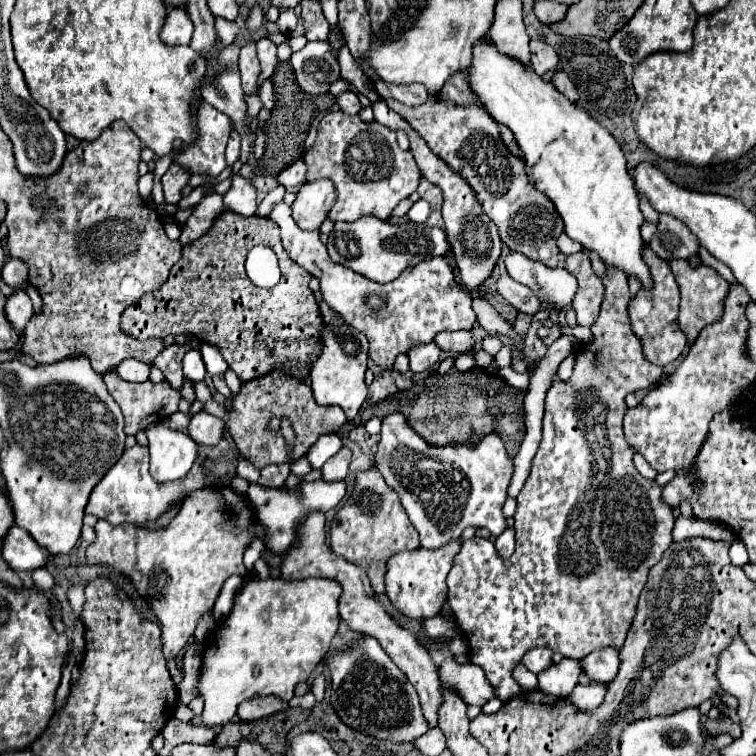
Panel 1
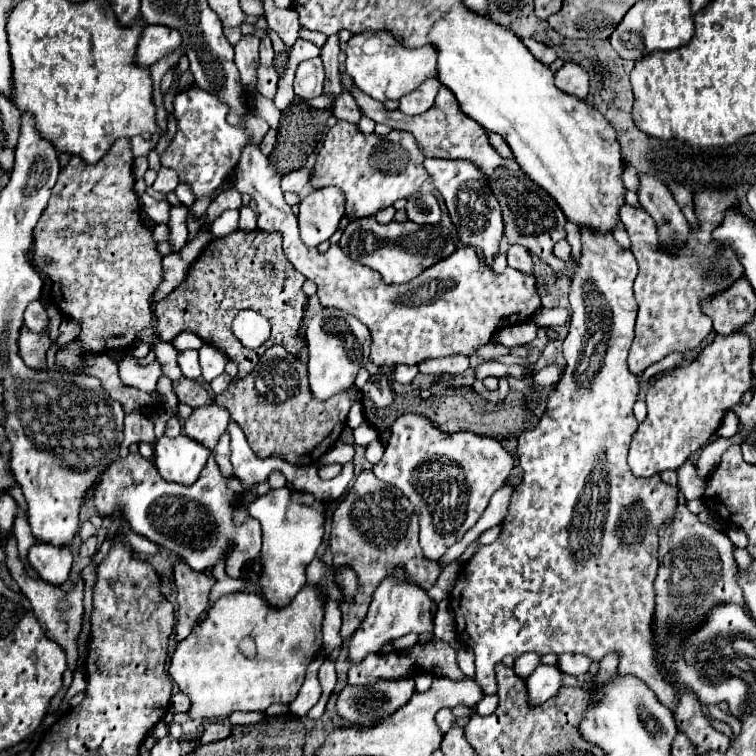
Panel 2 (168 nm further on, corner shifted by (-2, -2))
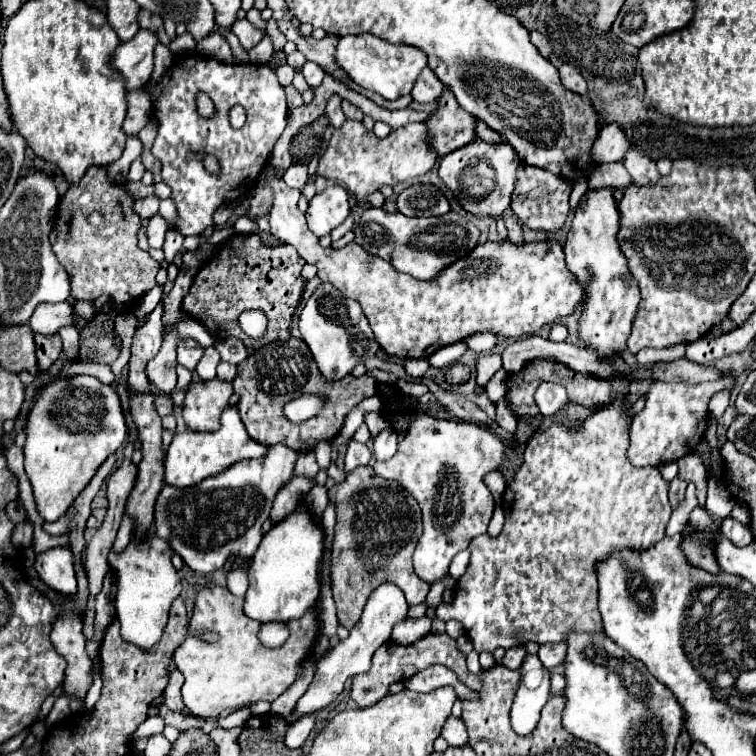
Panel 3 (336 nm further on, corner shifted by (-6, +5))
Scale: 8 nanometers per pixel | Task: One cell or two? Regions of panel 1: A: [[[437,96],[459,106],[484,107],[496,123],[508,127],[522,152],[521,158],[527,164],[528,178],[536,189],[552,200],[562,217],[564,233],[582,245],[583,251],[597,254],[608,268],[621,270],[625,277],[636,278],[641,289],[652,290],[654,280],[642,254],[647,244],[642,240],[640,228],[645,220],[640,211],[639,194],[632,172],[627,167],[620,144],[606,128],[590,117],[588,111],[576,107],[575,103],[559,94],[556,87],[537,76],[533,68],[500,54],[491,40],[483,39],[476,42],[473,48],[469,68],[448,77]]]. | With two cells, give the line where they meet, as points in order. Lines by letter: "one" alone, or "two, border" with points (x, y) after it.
A: two, border (468, 69), (469, 85), (479, 95), (483, 106)

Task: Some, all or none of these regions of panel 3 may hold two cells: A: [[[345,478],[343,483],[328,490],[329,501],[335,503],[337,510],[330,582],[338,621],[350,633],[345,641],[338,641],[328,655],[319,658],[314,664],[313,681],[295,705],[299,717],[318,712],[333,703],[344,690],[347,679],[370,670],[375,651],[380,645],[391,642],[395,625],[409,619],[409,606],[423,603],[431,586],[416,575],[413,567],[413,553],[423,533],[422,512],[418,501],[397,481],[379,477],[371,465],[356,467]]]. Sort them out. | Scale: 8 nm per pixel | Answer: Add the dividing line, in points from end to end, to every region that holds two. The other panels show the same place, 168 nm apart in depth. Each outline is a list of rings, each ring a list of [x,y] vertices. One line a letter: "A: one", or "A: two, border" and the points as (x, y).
A: two, border (408, 606), (403, 593), (395, 584), (382, 582), (367, 597), (351, 629)

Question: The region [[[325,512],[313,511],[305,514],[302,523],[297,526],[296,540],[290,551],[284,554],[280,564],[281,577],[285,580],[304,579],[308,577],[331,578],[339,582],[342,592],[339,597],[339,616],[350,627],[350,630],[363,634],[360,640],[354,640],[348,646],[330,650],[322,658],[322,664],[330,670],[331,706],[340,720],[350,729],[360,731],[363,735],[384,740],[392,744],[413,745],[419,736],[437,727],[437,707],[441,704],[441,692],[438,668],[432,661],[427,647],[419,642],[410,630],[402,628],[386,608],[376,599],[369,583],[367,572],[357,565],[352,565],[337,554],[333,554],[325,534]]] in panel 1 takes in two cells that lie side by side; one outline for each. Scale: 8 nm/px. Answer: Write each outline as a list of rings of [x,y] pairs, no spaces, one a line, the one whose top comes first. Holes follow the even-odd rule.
[[[313,511],[305,514],[302,523],[297,526],[296,540],[290,551],[284,554],[280,564],[281,577],[285,580],[304,579],[308,577],[331,578],[339,582],[342,592],[339,597],[339,616],[350,627],[350,630],[360,634],[372,636],[390,659],[406,674],[410,683],[414,686],[425,718],[431,723],[432,728],[437,727],[437,707],[441,704],[441,692],[438,677],[438,668],[432,661],[432,656],[427,647],[419,642],[410,630],[402,628],[392,616],[388,615],[386,608],[376,599],[376,595],[369,583],[367,572],[357,565],[352,565],[337,554],[333,554],[328,545],[327,534],[325,534],[325,512]]]
[[[362,635],[348,646],[330,650],[322,658],[322,664],[330,670],[331,706],[340,720],[350,729],[360,731],[363,735],[384,740],[392,744],[413,745],[419,736],[428,732],[432,726],[425,718],[420,698],[406,674],[394,664],[390,656],[379,646],[372,636]]]

